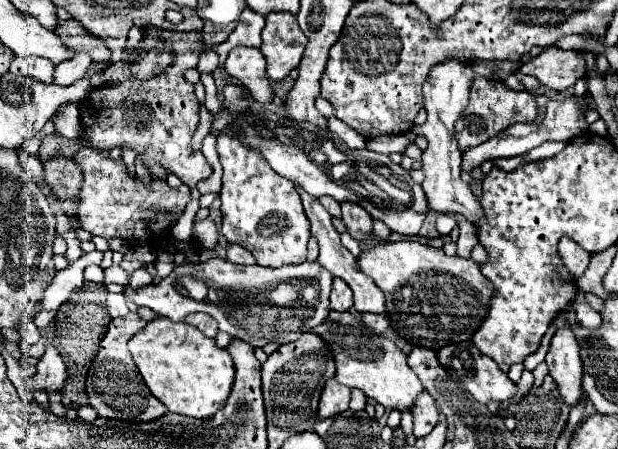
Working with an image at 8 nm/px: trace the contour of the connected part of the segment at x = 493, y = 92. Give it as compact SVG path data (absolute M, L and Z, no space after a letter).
M476 76L472 80L470 88L470 104L460 114L460 120L456 122L456 140L458 144L482 144L484 140L490 140L504 128L516 122L534 122L538 110L534 96L528 92L512 92L508 90L498 78L484 78Z

